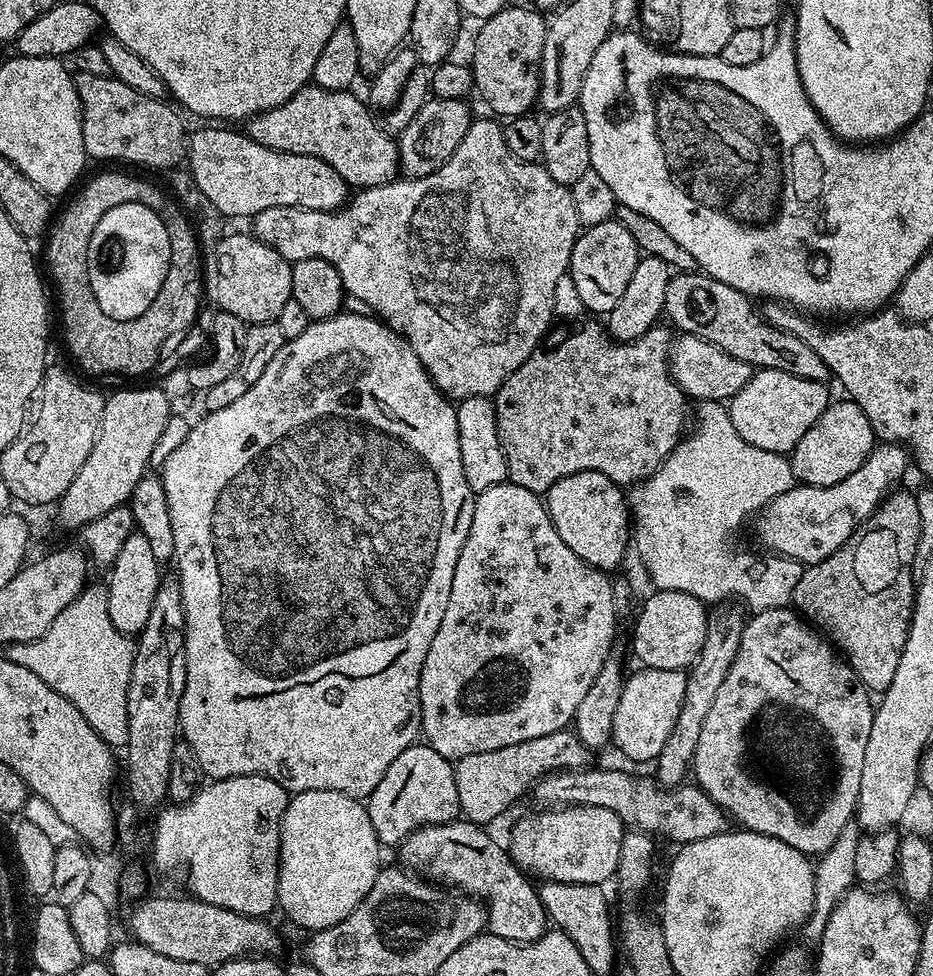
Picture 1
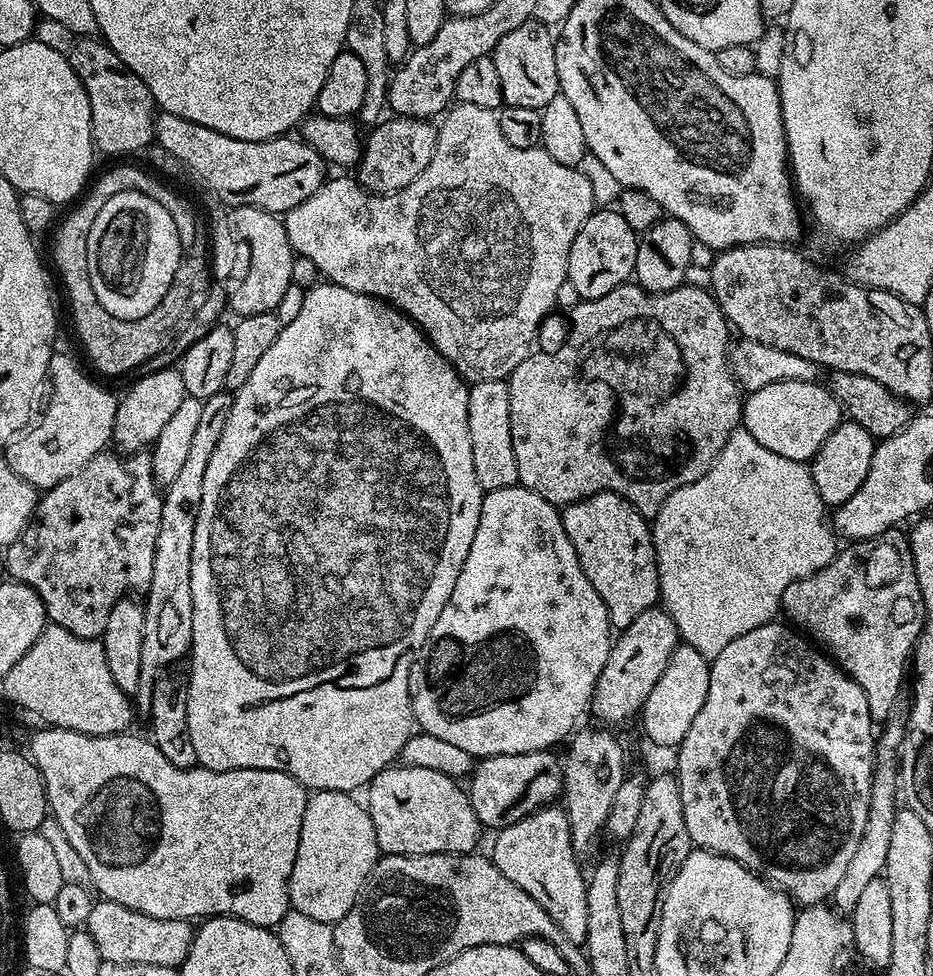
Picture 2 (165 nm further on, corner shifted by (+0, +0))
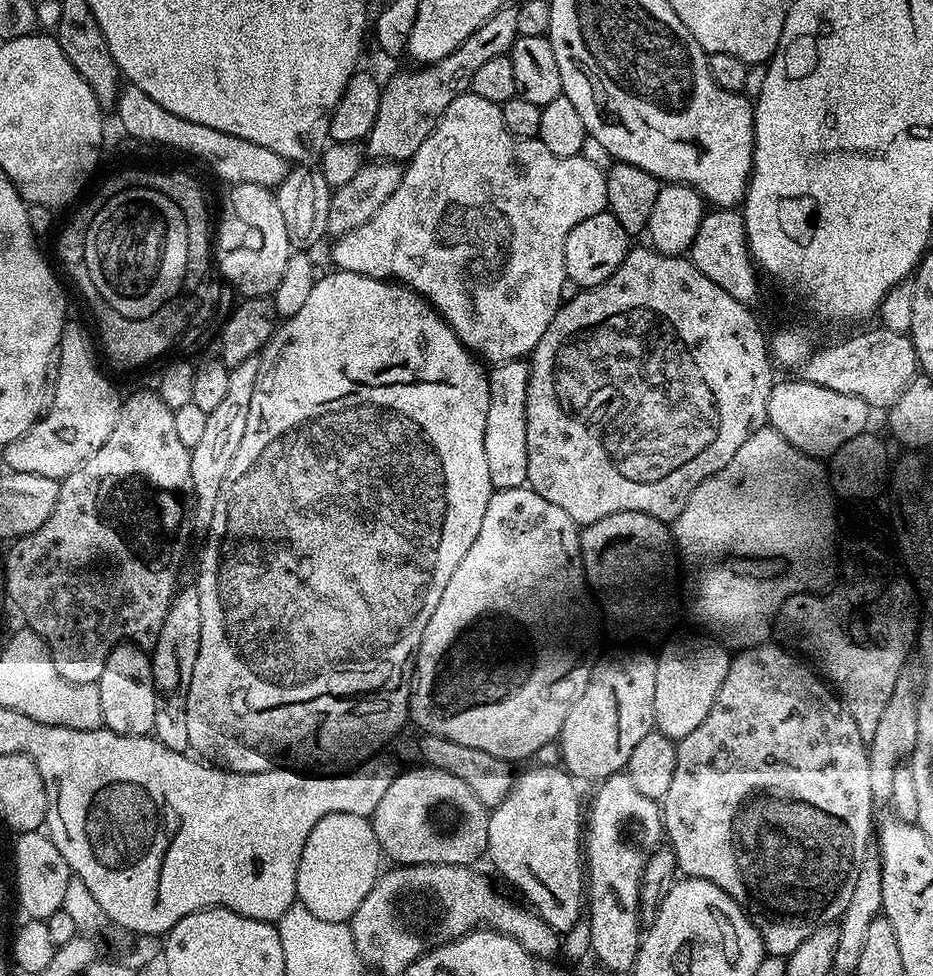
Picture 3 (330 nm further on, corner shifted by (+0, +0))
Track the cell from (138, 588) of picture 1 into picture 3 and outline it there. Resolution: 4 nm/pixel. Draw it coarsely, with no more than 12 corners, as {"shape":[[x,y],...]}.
{"shape":[[117,644],[98,681],[104,727],[154,726],[152,657]]}

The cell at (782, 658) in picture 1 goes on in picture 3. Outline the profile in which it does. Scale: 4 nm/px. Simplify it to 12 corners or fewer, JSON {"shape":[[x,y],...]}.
{"shape":[[737,651],[677,743],[677,869],[787,958],[874,834],[868,746],[799,655]]}

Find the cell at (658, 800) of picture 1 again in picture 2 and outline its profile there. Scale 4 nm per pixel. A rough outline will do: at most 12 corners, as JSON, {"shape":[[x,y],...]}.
{"shape":[[552,750],[475,761],[474,814],[499,830],[564,790]]}

